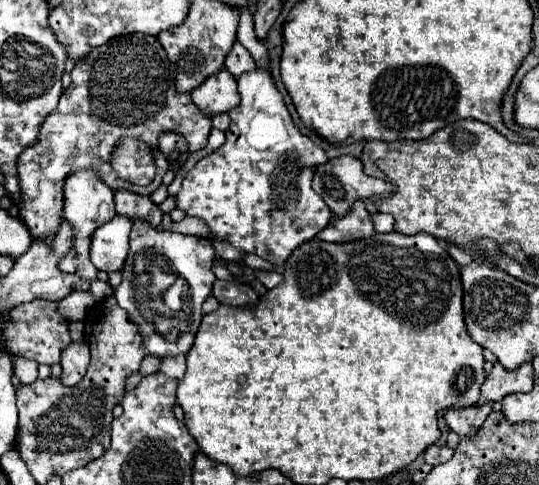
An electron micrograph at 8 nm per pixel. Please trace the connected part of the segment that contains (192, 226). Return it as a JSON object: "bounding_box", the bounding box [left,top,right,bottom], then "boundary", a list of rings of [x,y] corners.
{"bounding_box":[158,215,210,236],"boundary":[[[164,215],[164,218],[162,218],[162,224],[160,224],[158,228],[162,228],[160,230],[169,230],[181,234],[196,236],[210,235],[210,230],[206,224],[204,224],[204,222],[202,222],[199,218],[191,216],[185,216],[185,218],[180,222],[172,222],[169,216]]]}

